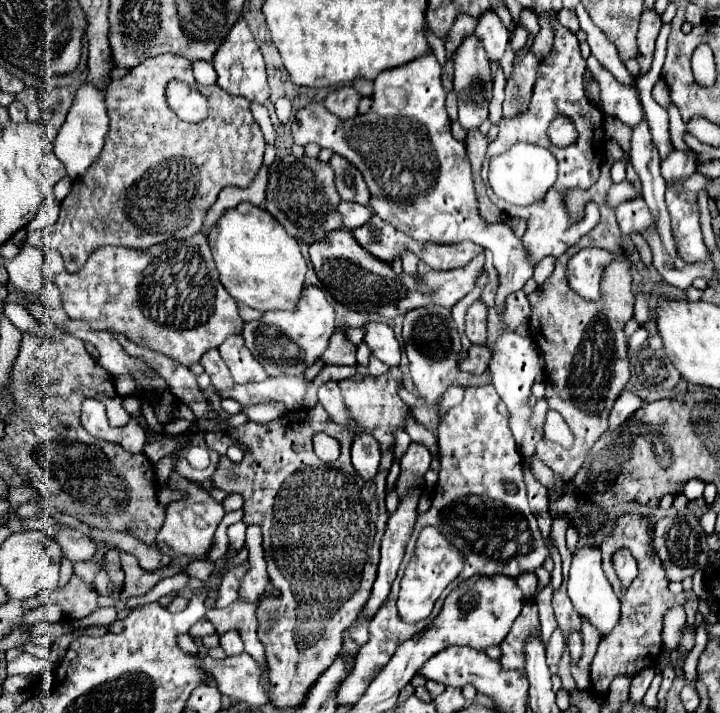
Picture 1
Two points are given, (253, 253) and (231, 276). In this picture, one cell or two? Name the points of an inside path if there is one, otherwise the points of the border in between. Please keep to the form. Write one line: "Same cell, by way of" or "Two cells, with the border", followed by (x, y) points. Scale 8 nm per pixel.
Same cell, by way of (250, 271)

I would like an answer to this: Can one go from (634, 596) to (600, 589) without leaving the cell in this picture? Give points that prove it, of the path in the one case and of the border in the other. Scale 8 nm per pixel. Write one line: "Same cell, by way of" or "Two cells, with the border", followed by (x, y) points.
Two cells, with the border (600, 549), (606, 578), (612, 585), (621, 604), (620, 617), (616, 627), (609, 634), (603, 635)

